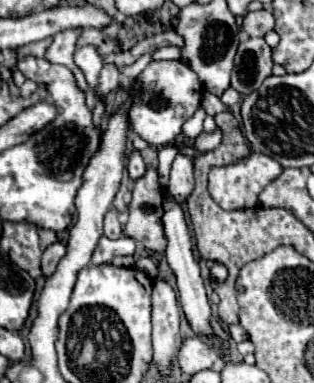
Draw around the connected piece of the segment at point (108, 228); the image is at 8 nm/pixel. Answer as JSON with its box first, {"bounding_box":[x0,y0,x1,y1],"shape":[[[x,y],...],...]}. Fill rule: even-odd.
{"bounding_box":[104,209,122,239],"shape":[[[110,209],[108,213],[106,213],[106,217],[104,217],[104,235],[106,237],[110,237],[110,239],[118,239],[118,237],[122,237],[122,225],[120,225],[120,221],[118,221],[118,209]]]}

